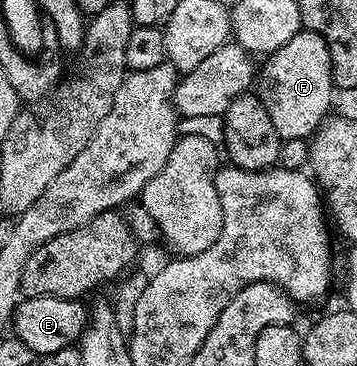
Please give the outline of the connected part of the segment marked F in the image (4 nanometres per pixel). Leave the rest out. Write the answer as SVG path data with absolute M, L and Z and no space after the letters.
M300 29L290 36L282 48L263 59L264 67L258 70L258 93L274 132L282 140L288 138L311 139L320 123L329 115L332 106L332 69L330 48L322 36L313 30Z

